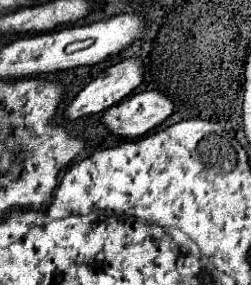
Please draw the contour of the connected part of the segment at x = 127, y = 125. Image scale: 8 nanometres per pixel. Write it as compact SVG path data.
M146 90L132 94L120 104L108 108L100 116L100 122L114 136L138 138L156 128L158 124L162 124L172 114L172 110L174 106L164 94L156 90Z

